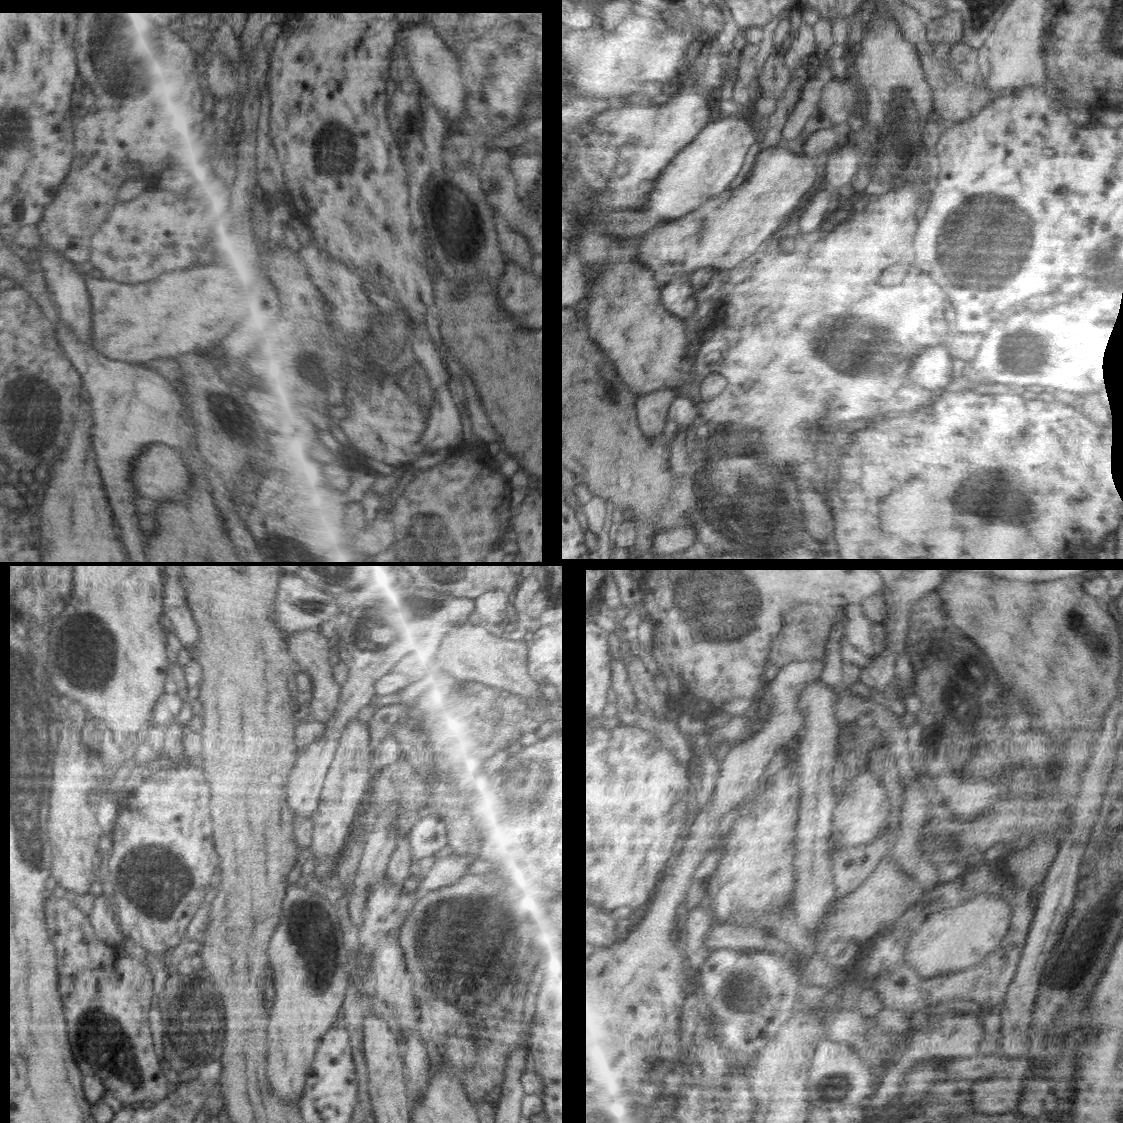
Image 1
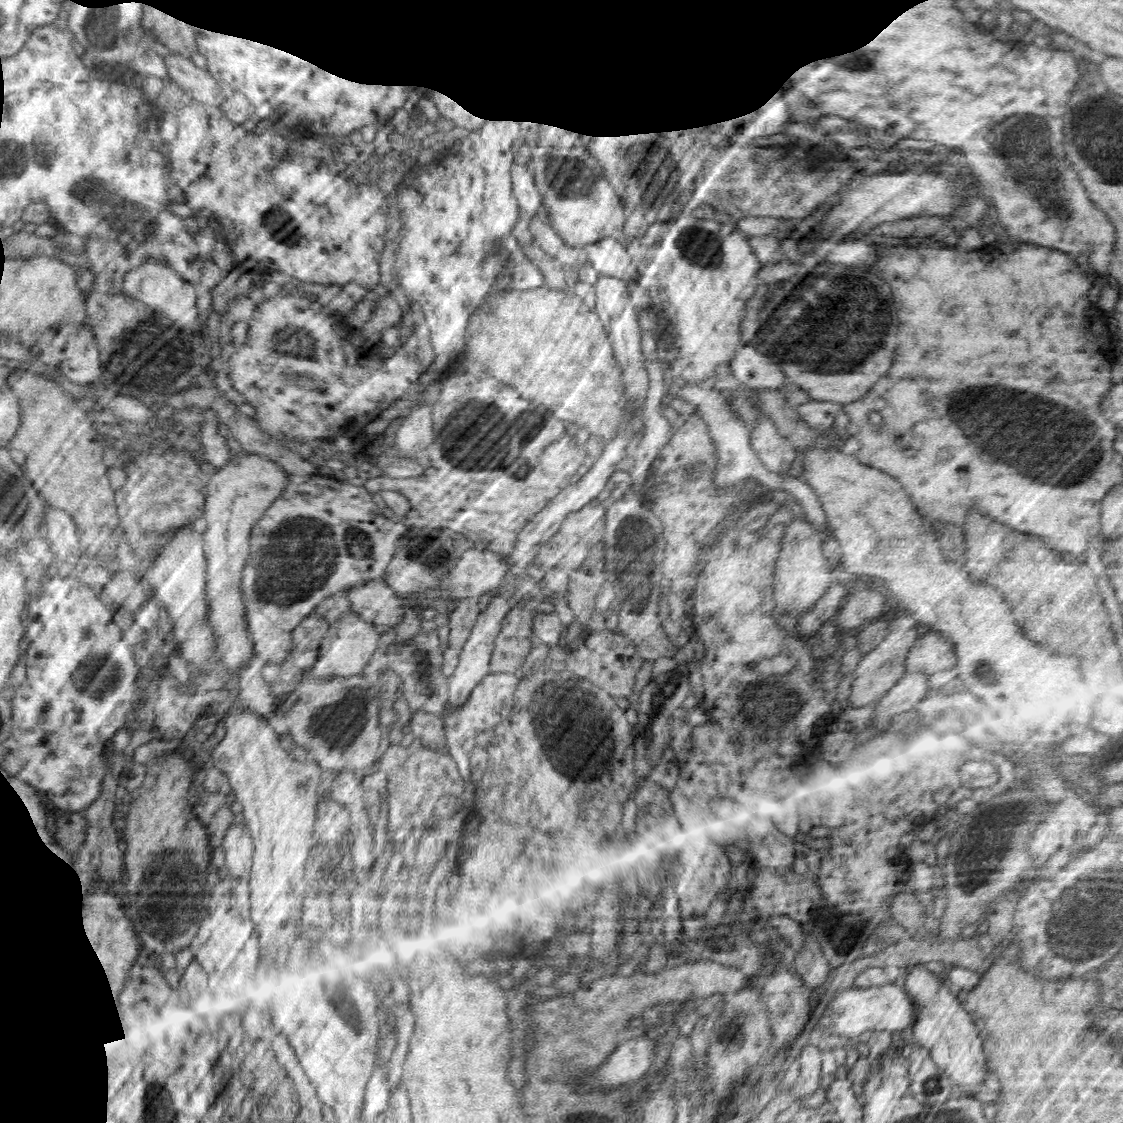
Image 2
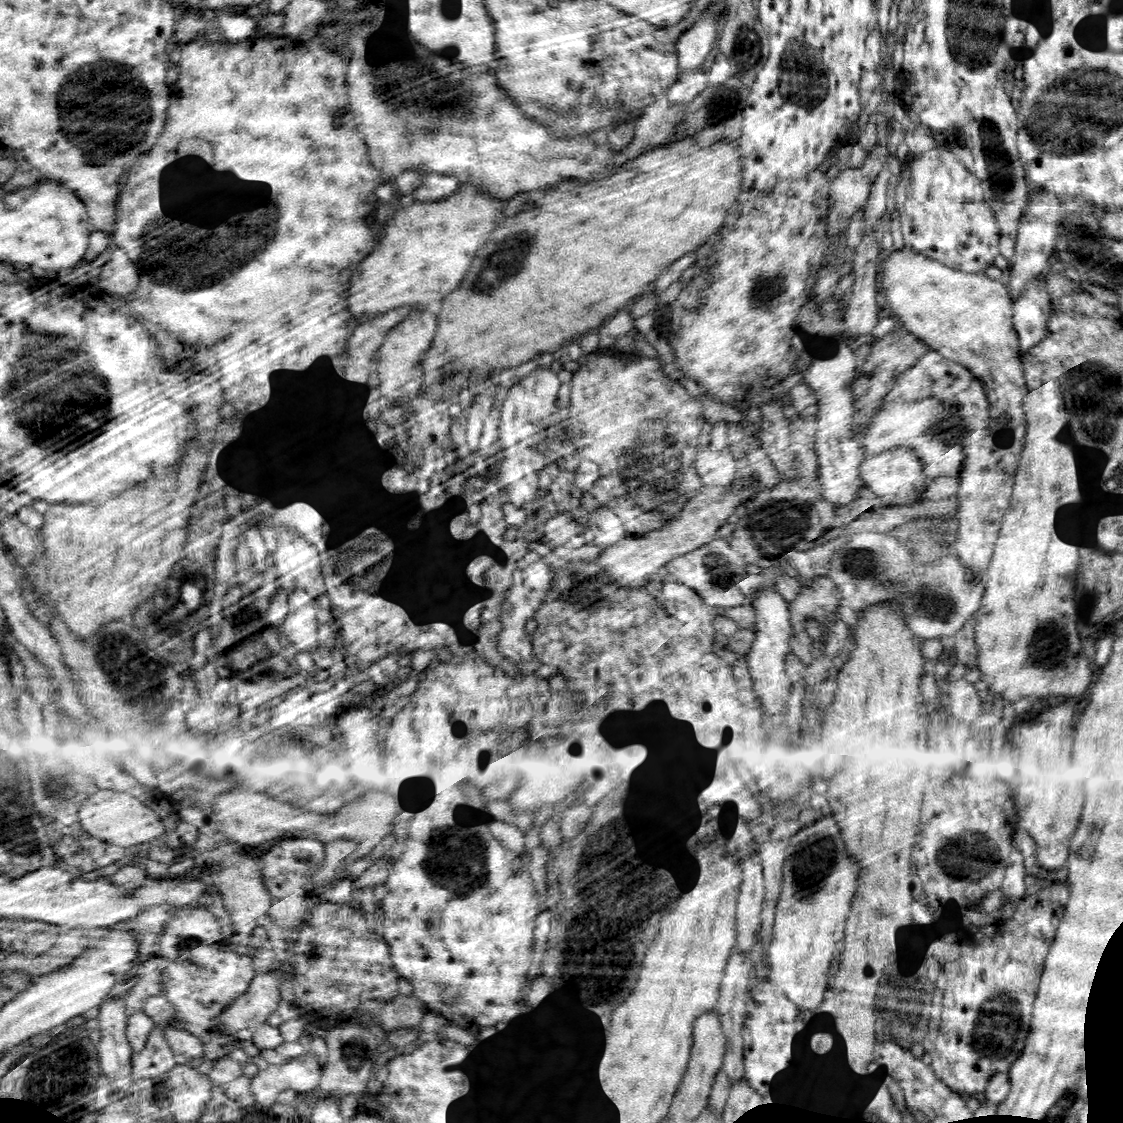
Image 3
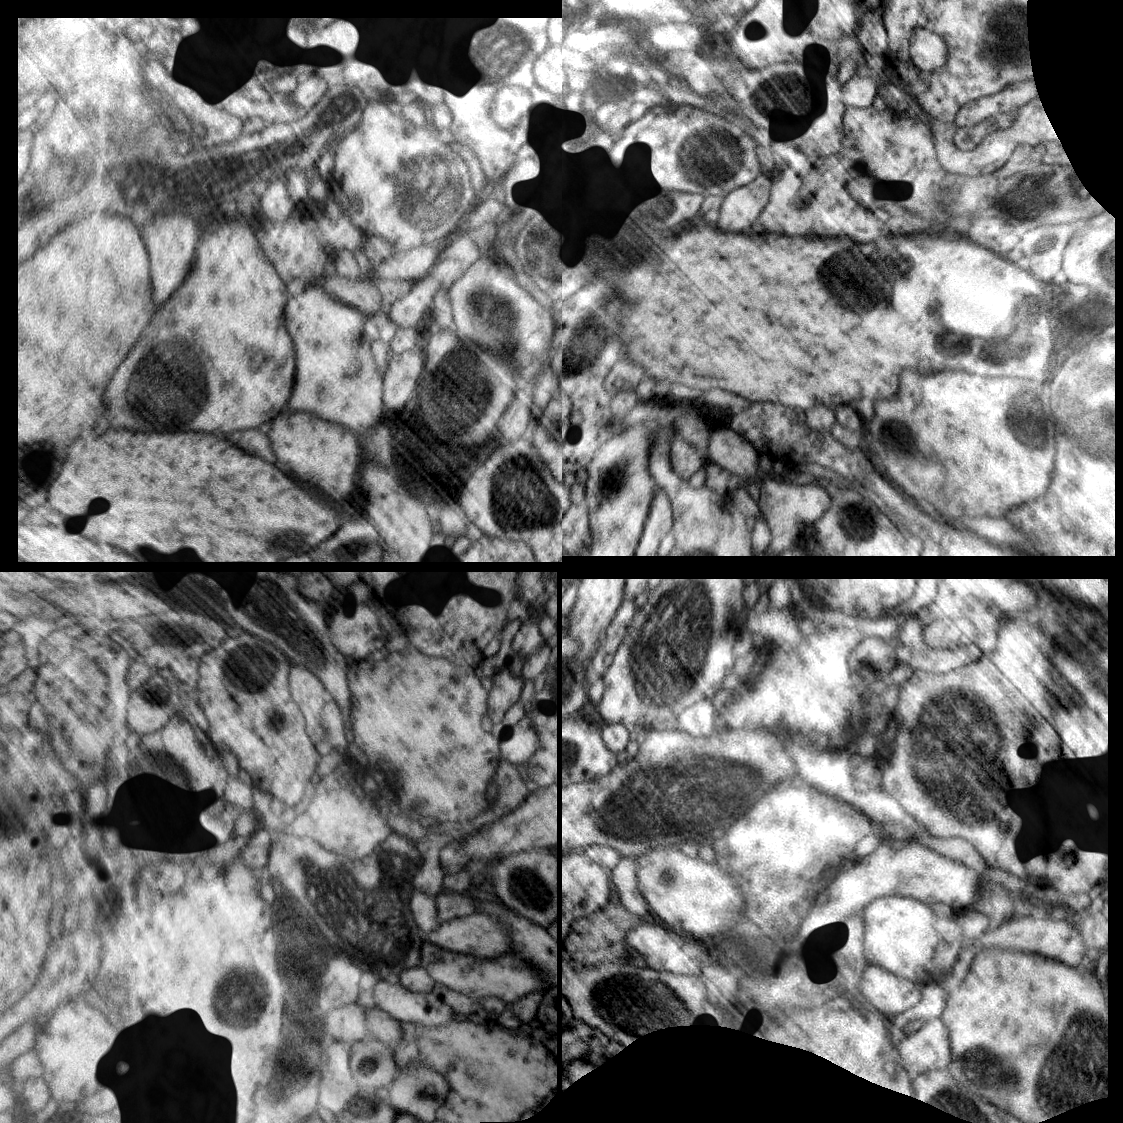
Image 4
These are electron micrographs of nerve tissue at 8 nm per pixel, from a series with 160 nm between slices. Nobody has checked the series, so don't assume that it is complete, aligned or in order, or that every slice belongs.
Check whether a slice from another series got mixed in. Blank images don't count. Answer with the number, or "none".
4

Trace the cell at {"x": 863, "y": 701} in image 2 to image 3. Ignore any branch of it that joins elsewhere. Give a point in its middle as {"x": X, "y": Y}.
{"x": 297, "y": 562}

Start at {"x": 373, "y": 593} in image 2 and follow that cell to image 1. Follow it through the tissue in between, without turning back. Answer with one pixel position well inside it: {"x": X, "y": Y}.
{"x": 163, "y": 475}

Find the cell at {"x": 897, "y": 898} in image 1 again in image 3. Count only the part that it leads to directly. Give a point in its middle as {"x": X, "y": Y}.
{"x": 251, "y": 819}

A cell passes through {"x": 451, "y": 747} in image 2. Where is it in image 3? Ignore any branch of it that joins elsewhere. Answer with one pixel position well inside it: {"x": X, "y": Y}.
{"x": 683, "y": 602}

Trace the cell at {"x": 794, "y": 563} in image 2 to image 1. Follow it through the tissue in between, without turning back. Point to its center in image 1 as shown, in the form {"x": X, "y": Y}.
{"x": 652, "y": 409}

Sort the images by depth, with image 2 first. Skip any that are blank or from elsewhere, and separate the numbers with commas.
2, 3, 1

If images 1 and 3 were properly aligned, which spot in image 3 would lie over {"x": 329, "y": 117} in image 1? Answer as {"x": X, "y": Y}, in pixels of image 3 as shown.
{"x": 810, "y": 52}

